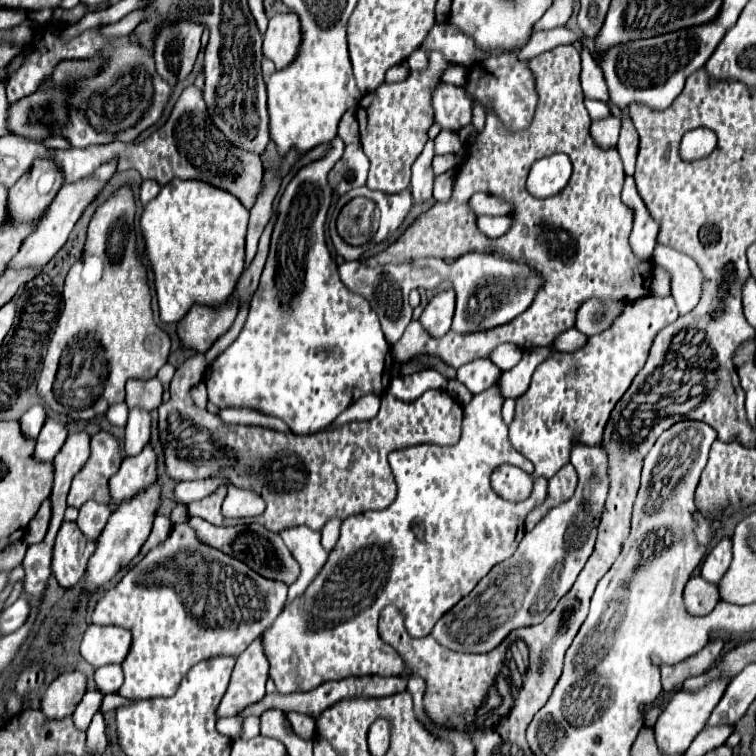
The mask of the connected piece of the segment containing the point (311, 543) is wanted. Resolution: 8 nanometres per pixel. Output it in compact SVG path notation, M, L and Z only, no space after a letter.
M308 527L284 529L280 533L280 537L286 543L286 547L290 549L290 553L294 555L294 559L300 563L300 569L302 569L298 579L288 589L288 603L292 603L314 581L314 575L318 575L318 571L324 567L328 553L320 545L320 533L314 533Z

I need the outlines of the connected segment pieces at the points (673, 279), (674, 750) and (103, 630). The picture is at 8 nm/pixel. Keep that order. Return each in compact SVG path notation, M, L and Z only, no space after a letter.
M664 245L656 247L654 257L670 275L670 295L680 315L692 311L700 301L702 289L702 273L698 265L694 265L694 259Z
M718 679L718 681L712 681L710 685L706 685L700 691L694 691L694 693L678 691L672 697L672 701L666 705L666 709L660 713L660 717L658 717L656 725L654 725L658 749L664 751L664 753L668 753L668 755L682 755L690 747L690 743L694 741L694 737L704 729L706 719L710 717L710 713L716 707L716 703L720 701L726 685L728 685L726 679Z
M90 625L80 643L82 657L92 667L102 667L108 663L122 663L130 649L130 631L122 627Z

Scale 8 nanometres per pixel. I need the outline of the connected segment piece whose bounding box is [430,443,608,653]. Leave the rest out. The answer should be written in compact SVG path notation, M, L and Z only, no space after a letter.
M584 443L572 445L570 463L576 467L580 479L572 499L550 509L548 515L522 537L510 559L494 565L470 595L442 615L430 633L442 647L458 653L488 653L514 629L544 621L544 615L560 601L560 595L572 587L596 541L596 525L608 491L608 465L602 449L586 447Z

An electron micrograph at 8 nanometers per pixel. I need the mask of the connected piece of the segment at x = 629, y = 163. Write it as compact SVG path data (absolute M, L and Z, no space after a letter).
M628 118L622 119L622 131L620 131L620 141L616 149L624 161L626 175L634 173L634 163L636 163L636 153L638 153L638 133L634 131L634 125Z

